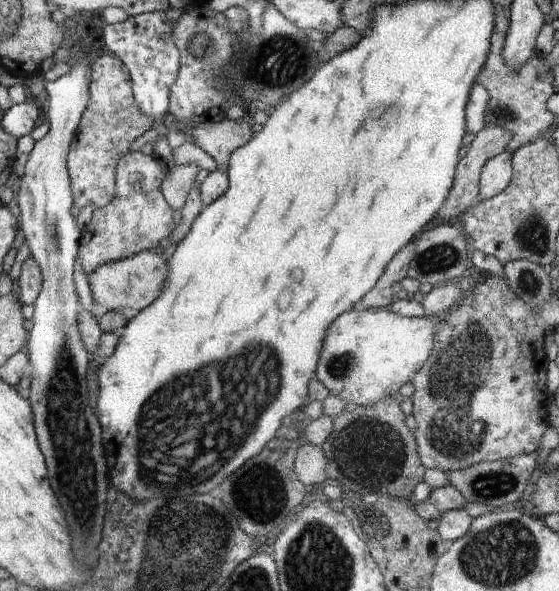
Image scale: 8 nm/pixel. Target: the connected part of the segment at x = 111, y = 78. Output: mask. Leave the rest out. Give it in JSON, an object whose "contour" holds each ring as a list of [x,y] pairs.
{"contour":[[[107,51],[91,65],[89,102],[73,138],[67,155],[67,171],[76,207],[94,205],[106,207],[114,199],[115,171],[119,159],[130,152],[130,145],[140,135],[152,129],[152,119],[140,113],[134,101],[131,79],[126,65]]]}

